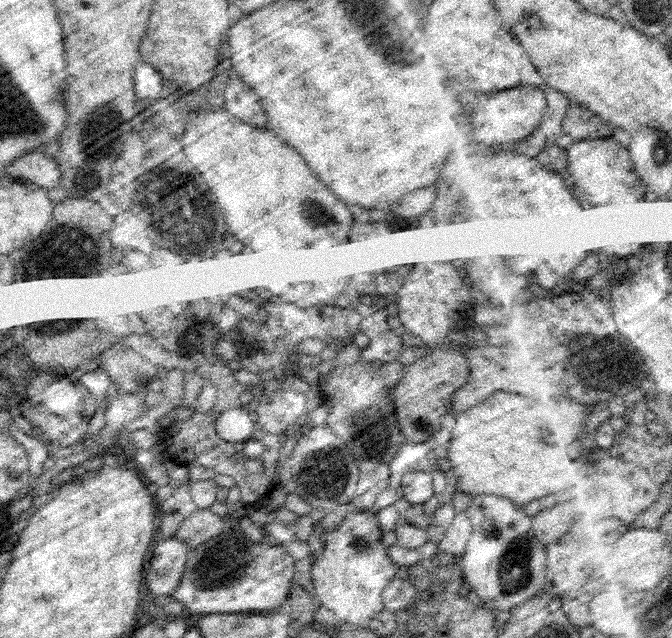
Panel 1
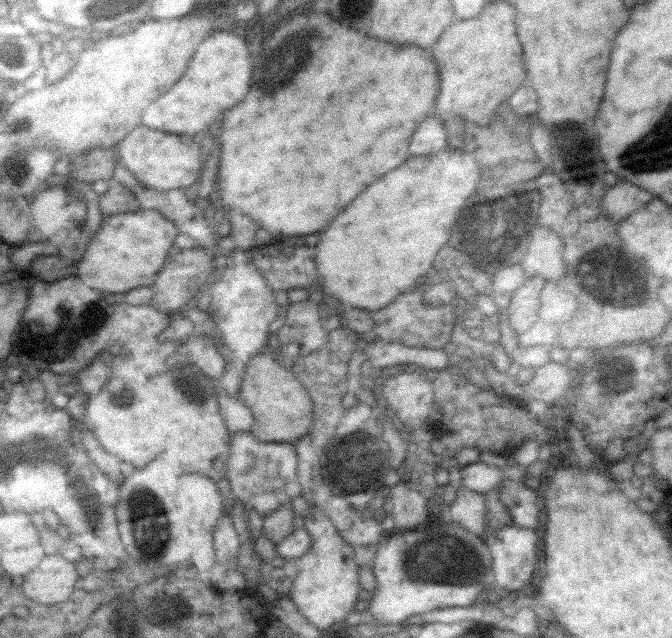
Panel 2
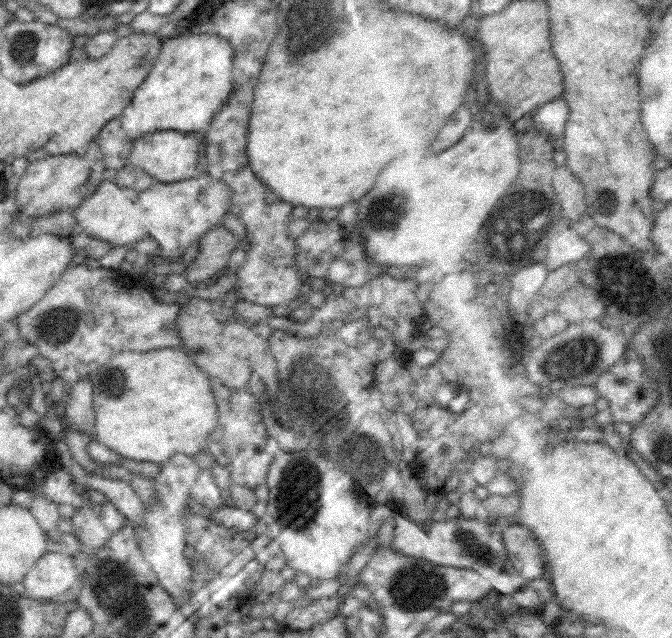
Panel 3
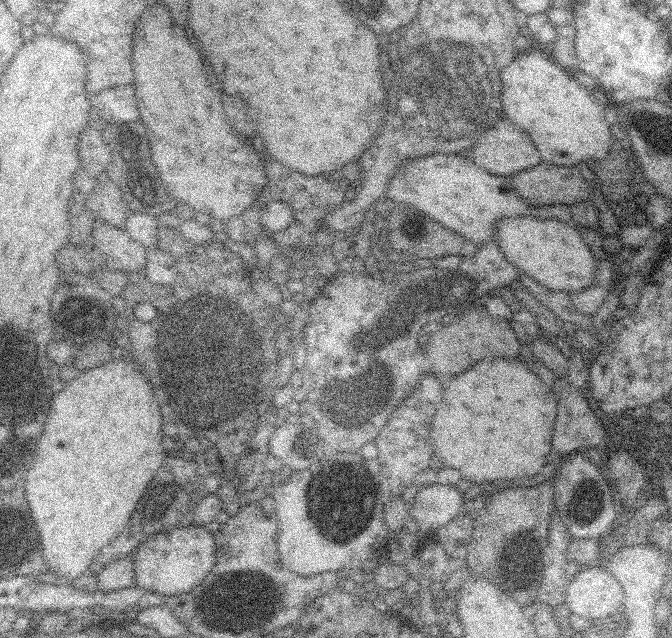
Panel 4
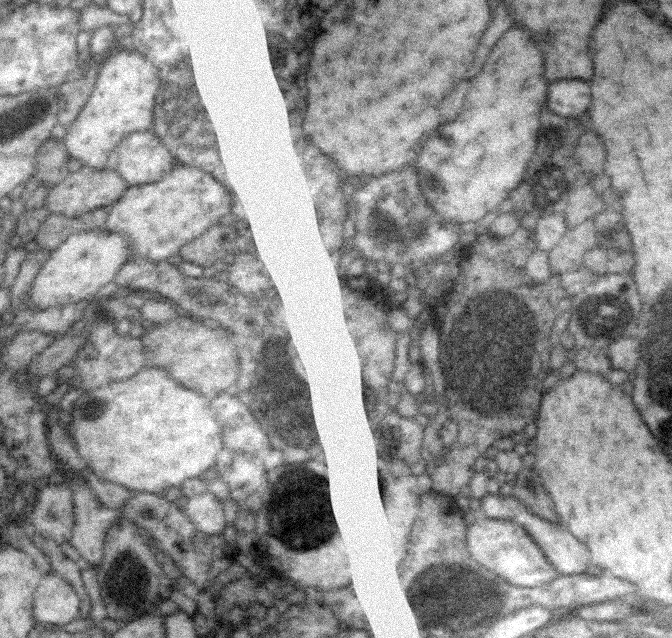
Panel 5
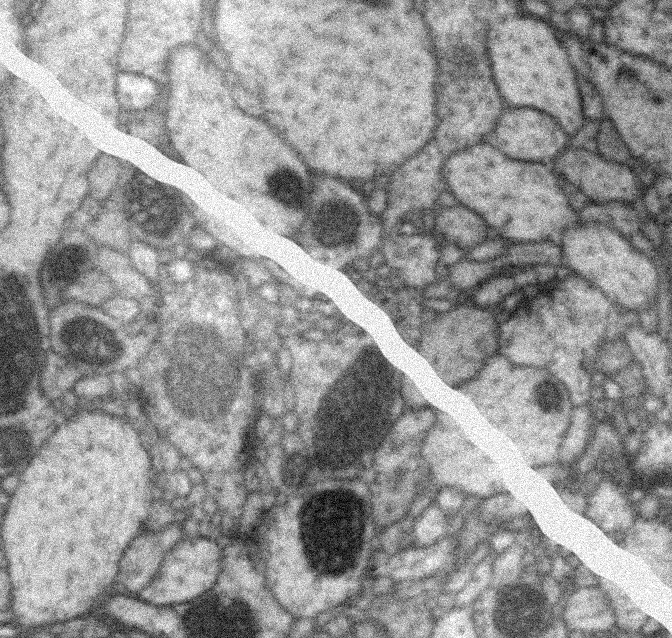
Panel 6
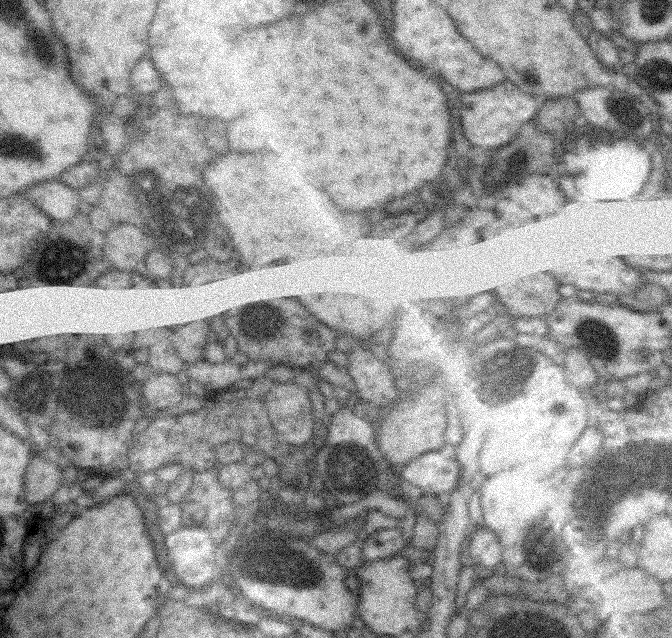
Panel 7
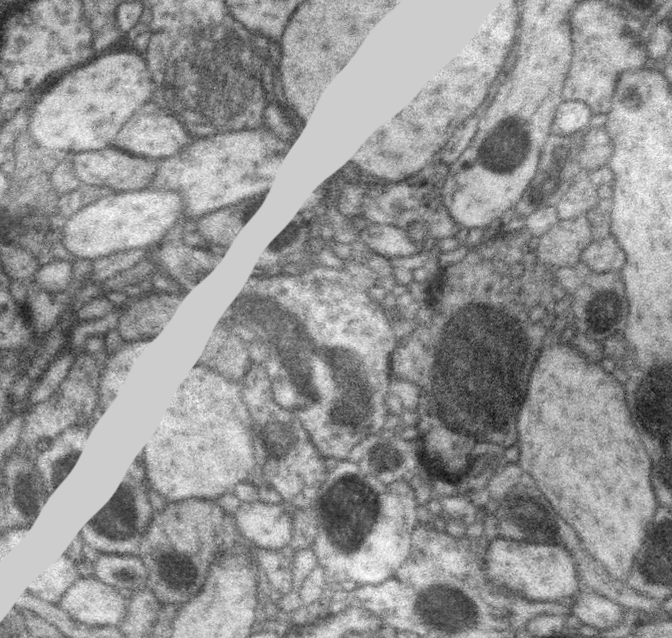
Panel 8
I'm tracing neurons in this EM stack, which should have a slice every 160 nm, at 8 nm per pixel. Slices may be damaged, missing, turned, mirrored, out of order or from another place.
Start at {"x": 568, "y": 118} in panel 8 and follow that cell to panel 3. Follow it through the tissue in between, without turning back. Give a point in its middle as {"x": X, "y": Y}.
{"x": 551, "y": 119}

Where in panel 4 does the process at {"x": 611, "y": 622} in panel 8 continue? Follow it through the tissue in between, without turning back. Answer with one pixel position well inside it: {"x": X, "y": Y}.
{"x": 117, "y": 576}

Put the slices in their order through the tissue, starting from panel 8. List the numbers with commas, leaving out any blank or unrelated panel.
8, 4, 5, 6, 3, 1, 2, 7

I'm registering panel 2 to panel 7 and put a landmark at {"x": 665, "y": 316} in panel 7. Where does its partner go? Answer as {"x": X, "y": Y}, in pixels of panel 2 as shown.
{"x": 15, "y": 300}

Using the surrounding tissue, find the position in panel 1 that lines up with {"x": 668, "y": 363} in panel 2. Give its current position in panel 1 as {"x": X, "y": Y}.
{"x": 17, "y": 386}

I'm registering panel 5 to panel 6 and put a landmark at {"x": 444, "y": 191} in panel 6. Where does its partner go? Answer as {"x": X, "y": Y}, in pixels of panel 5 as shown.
{"x": 214, "y": 216}

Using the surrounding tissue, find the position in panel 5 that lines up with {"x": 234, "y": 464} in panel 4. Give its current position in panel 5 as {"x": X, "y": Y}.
{"x": 463, "y": 456}

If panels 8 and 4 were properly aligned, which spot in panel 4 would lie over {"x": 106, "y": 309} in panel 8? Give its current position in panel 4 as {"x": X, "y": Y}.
{"x": 539, "y": 330}

